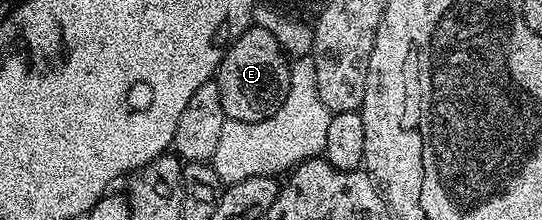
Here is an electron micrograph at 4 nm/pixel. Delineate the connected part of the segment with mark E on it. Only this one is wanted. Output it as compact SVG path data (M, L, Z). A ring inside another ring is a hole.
M251 24L242 35L226 49L218 66L216 83L219 86L221 107L227 119L258 122L274 113L284 104L290 88L288 55L272 33Z

